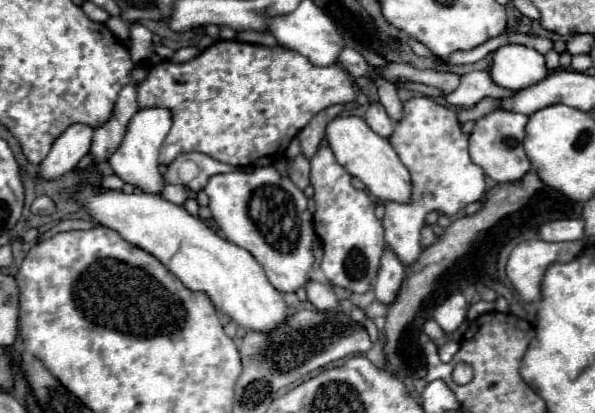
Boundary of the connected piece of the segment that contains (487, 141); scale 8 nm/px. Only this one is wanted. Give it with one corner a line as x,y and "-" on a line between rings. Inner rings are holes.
492,111
490,115
476,121
474,131
470,133
470,157
496,183
520,181
530,171
530,161
522,147
526,123
528,123
526,115
506,111

